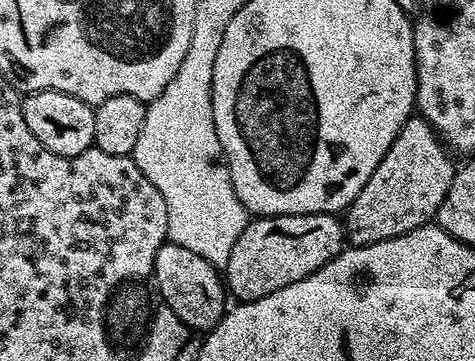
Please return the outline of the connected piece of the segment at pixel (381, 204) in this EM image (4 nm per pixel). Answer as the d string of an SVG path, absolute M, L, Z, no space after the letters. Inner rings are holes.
M419 115L409 117L402 131L398 131L398 139L390 143L390 151L382 155L382 163L374 167L374 175L370 175L366 187L358 191L342 214L347 244L355 247L378 243L429 224L438 207L442 207L446 191L450 191L457 170L451 159L449 150L428 122Z

